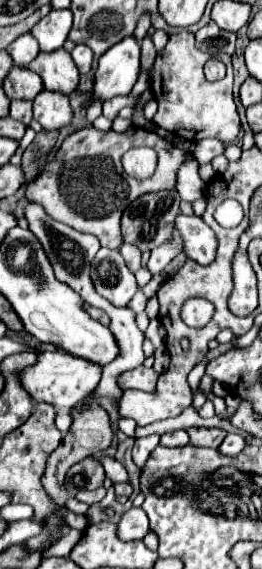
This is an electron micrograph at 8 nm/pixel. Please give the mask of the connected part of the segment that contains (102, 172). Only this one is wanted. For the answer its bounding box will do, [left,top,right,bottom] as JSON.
[25,127,185,249]

